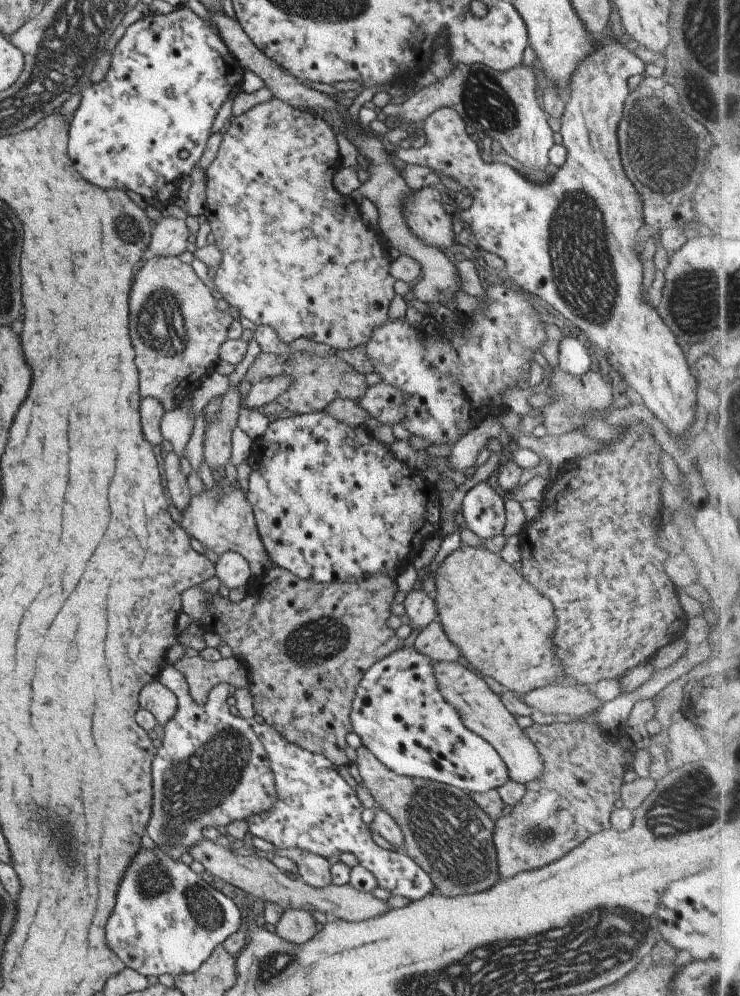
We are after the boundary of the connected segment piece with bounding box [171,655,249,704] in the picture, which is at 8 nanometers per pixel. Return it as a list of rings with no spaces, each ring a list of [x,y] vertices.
[[[184,655],[171,666],[186,677],[190,694],[198,704],[206,704],[214,685],[232,684],[236,689],[249,685],[248,666],[236,657],[207,661],[200,655]]]

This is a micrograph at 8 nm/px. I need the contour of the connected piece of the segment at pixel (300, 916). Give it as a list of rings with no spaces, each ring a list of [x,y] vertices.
[[[302,909],[284,910],[276,926],[276,934],[292,944],[302,944],[316,934],[316,918],[309,911]]]

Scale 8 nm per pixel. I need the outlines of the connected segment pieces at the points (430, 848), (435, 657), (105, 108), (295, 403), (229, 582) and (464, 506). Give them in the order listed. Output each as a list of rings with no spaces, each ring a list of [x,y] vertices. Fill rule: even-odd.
[[[364,745],[360,746],[356,750],[357,760],[356,764],[360,776],[362,776],[362,782],[374,798],[376,806],[385,810],[397,823],[404,835],[404,844],[402,844],[401,850],[406,853],[432,880],[432,884],[440,890],[441,894],[447,897],[464,896],[465,894],[478,894],[478,892],[484,892],[490,890],[493,886],[496,886],[501,881],[500,874],[498,874],[498,862],[497,852],[493,842],[493,832],[495,821],[493,821],[473,800],[472,797],[465,793],[463,790],[458,790],[442,783],[437,783],[431,780],[424,780],[418,778],[410,778],[399,775],[392,772],[389,768],[386,768],[385,764],[382,764],[378,758],[374,756]]]
[[[438,620],[422,628],[414,646],[418,652],[429,656],[433,661],[456,662],[460,658],[460,649],[448,638]]]
[[[175,7],[168,14],[149,12],[135,23],[128,26],[121,40],[116,44],[113,51],[108,72],[104,76],[104,80],[100,83],[91,82],[81,93],[80,104],[77,112],[74,112],[74,118],[69,128],[68,134],[68,154],[74,160],[76,170],[94,186],[102,188],[102,190],[131,190],[140,194],[148,205],[154,205],[157,209],[162,209],[168,205],[170,201],[177,197],[179,186],[184,176],[192,174],[194,168],[198,167],[198,162],[204,153],[207,142],[212,136],[212,123],[222,108],[223,104],[230,98],[232,94],[237,94],[242,89],[244,80],[244,72],[241,66],[236,62],[235,56],[230,52],[230,48],[212,28],[212,22],[204,20],[197,16],[190,8]],[[186,150],[186,158],[182,158],[180,154]]]
[[[261,352],[249,368],[246,378],[250,386],[254,386],[258,381],[280,376],[280,374],[290,374],[292,386],[280,394],[277,401],[294,415],[323,410],[336,399],[359,400],[369,387],[366,375],[356,372],[346,361],[336,359],[335,356],[320,357],[306,352],[292,353],[288,360],[282,360],[278,354]]]
[[[234,551],[224,552],[219,555],[215,565],[215,576],[226,588],[234,590],[234,588],[248,585],[251,581],[251,566],[242,554]]]
[[[492,480],[472,487],[465,494],[459,509],[466,519],[467,528],[483,541],[503,534],[506,522],[505,498],[495,489]]]

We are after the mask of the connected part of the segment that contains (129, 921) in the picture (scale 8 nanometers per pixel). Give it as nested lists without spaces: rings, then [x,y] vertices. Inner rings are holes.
[[[140,848],[140,852],[128,864],[126,876],[122,876],[116,906],[106,924],[106,946],[126,967],[142,976],[170,974],[177,977],[198,970],[210,958],[214,948],[238,932],[242,924],[244,912],[241,906],[204,882],[202,877],[184,862],[170,858],[162,850]]]

